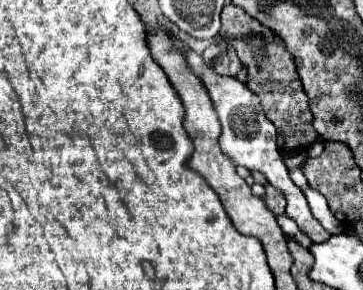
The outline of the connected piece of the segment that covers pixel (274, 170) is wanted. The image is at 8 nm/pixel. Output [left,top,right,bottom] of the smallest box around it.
[185,50,331,242]

